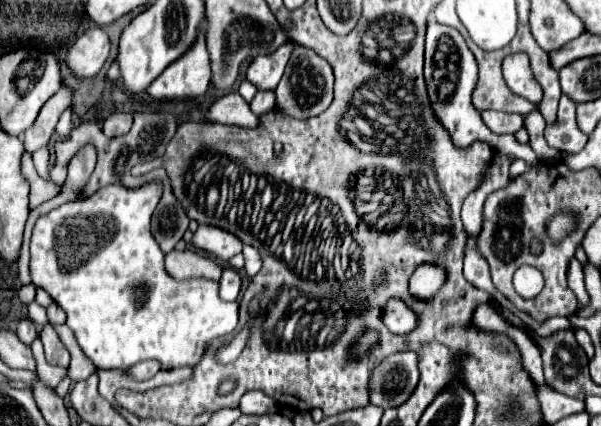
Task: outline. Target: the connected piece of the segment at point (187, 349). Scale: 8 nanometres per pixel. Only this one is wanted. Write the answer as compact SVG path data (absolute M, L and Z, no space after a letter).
M153 180L149 184L143 184L141 188L125 188L121 184L111 184L105 188L99 188L95 194L77 200L77 202L65 202L59 208L51 210L49 214L41 216L35 222L33 228L33 236L31 236L31 280L35 286L43 288L65 312L67 312L67 326L73 330L79 348L83 350L83 354L99 368L99 370L111 370L111 368L129 368L135 366L139 362L145 360L155 360L161 364L161 370L173 370L179 366L195 366L197 362L201 362L203 354L207 352L209 344L215 338L221 338L225 334L231 334L237 324L239 324L239 304L237 302L225 302L219 296L219 282L215 280L201 280L201 278L193 278L193 280L173 280L167 272L165 272L165 254L161 254L159 244L153 240L151 234L151 216L159 204L163 196L163 184L161 180Z

